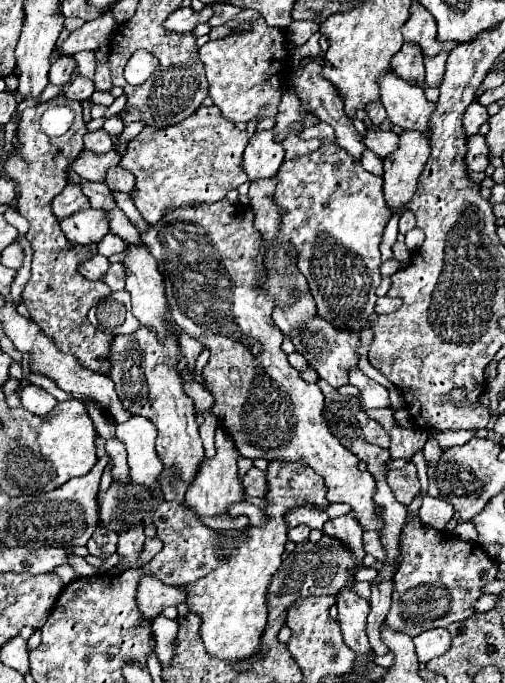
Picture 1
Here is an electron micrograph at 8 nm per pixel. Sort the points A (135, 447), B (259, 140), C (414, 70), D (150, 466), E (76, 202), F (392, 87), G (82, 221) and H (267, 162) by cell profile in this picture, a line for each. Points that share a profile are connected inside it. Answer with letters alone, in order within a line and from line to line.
A D
B H
C
E
F
G

